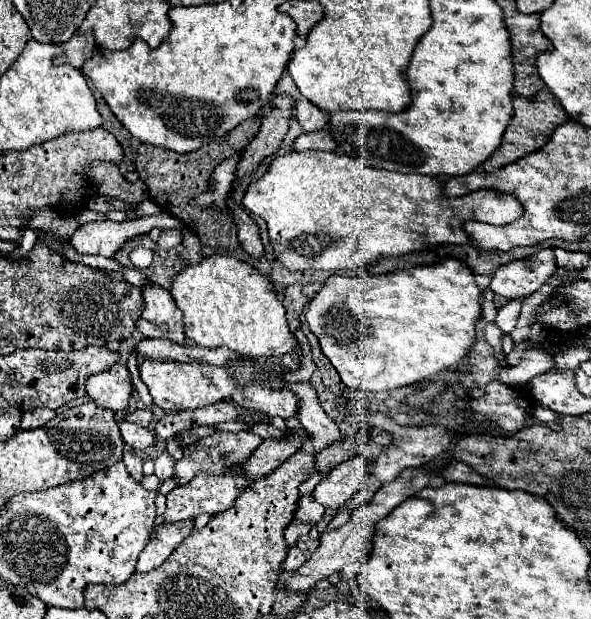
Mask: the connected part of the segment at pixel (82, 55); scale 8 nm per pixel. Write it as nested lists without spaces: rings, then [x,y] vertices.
[[[74,35],[70,41],[62,45],[64,53],[60,55],[60,63],[68,63],[80,69],[86,63],[86,59],[90,59],[94,47],[96,47],[94,35]]]

